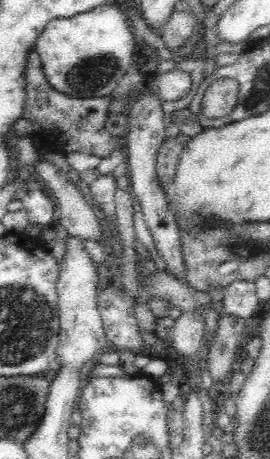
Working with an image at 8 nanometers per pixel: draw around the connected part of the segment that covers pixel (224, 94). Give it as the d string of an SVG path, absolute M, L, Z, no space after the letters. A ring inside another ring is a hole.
M218 79L211 83L201 101L202 113L207 118L222 118L235 106L238 83L233 79Z

